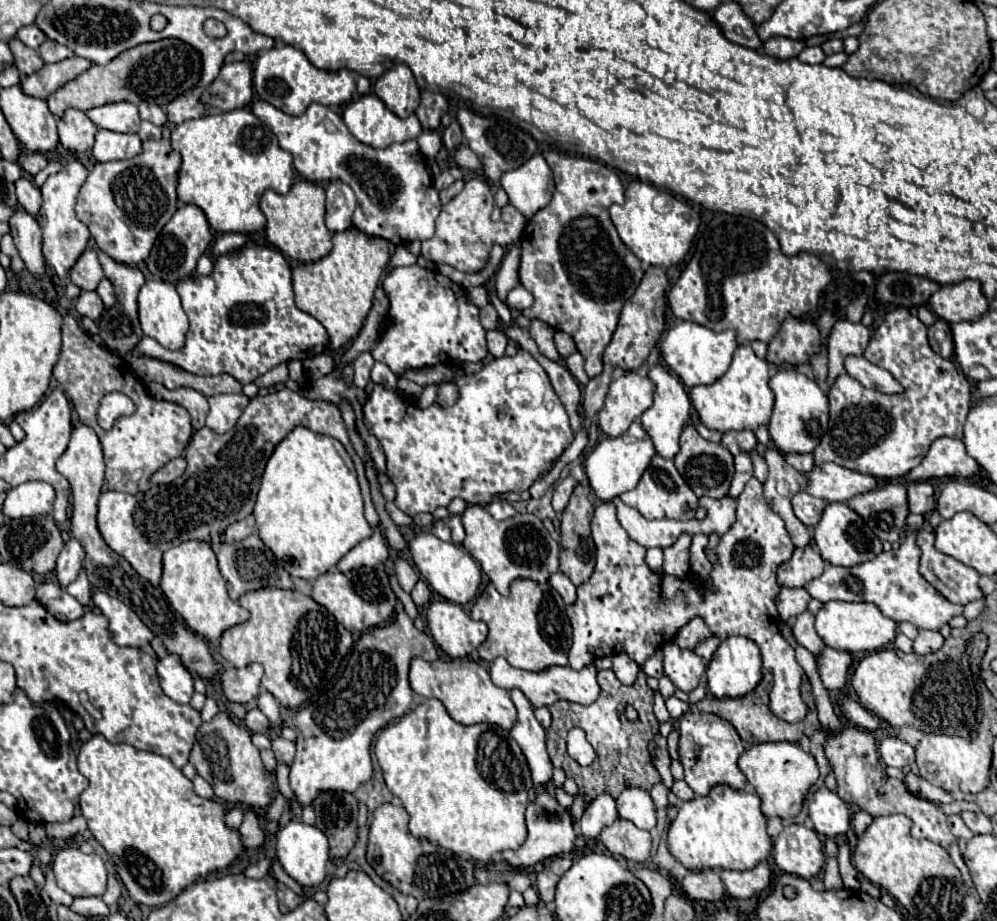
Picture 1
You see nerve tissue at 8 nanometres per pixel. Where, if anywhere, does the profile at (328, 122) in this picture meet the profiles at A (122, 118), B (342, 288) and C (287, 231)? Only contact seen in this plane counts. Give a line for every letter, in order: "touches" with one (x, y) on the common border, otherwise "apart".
A: apart
B: touches (373, 235)
C: touches (311, 181)

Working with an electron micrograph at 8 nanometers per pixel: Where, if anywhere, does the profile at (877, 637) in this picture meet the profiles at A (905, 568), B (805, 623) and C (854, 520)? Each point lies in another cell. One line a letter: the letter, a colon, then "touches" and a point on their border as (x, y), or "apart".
A: touches (864, 602)
B: touches (817, 632)
C: apart

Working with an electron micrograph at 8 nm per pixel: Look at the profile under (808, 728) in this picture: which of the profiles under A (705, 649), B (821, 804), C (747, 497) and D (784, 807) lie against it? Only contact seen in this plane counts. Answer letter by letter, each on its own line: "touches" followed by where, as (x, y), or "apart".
A: apart
B: apart
C: touches (773, 711)
D: touches (773, 741)

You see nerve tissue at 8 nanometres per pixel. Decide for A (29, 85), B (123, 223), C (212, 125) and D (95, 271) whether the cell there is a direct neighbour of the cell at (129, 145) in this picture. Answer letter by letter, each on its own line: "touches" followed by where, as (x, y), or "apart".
A: apart
B: touches (122, 159)
C: apart
D: apart

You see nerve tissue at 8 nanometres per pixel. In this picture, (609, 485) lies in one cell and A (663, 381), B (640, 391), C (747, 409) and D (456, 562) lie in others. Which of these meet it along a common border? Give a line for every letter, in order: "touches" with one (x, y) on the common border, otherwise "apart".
A: touches (647, 435)
B: touches (623, 433)
C: apart
D: apart

